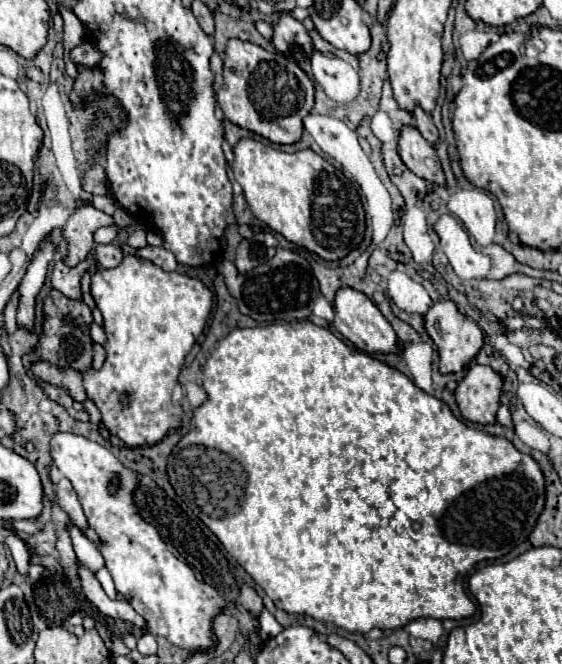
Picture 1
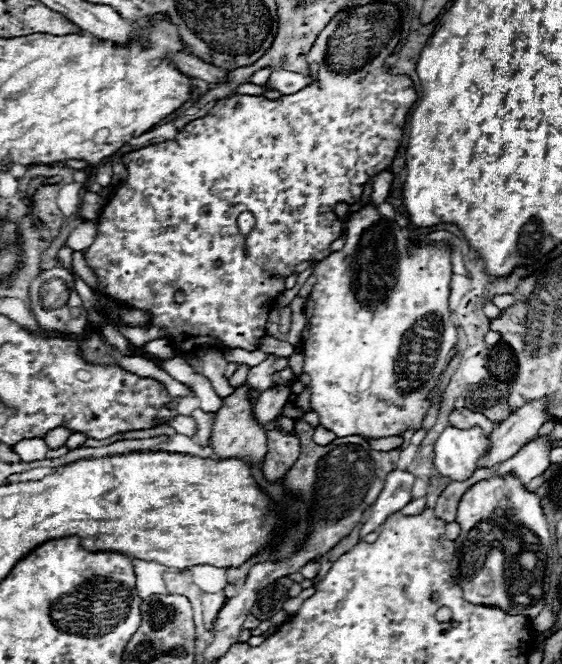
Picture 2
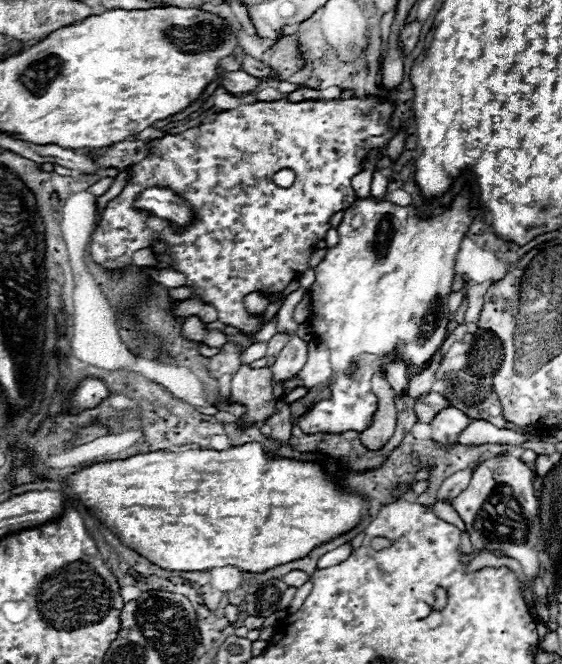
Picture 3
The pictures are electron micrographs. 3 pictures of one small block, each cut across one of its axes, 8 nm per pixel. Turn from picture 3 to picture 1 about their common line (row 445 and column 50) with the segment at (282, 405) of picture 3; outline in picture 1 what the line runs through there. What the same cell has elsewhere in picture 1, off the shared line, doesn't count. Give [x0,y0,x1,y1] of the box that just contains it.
[50,262,88,300]

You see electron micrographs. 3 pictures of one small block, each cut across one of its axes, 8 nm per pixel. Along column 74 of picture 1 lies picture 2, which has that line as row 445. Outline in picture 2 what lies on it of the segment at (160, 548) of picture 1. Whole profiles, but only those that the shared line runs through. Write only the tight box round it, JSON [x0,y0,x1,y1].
[434,426,490,482]

